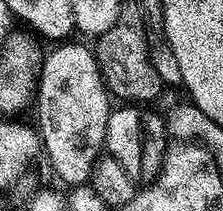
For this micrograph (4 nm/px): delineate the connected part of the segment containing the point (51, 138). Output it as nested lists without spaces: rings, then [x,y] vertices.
[[[61,42],[50,47],[45,52],[45,61],[41,67],[41,77],[37,83],[35,97],[35,112],[37,121],[35,127],[41,137],[43,156],[49,159],[53,172],[66,186],[89,183],[92,166],[97,157],[103,152],[105,135],[107,134],[107,118],[111,111],[111,93],[105,87],[105,80],[101,77],[101,67],[97,64],[94,49],[85,44],[69,44]]]

